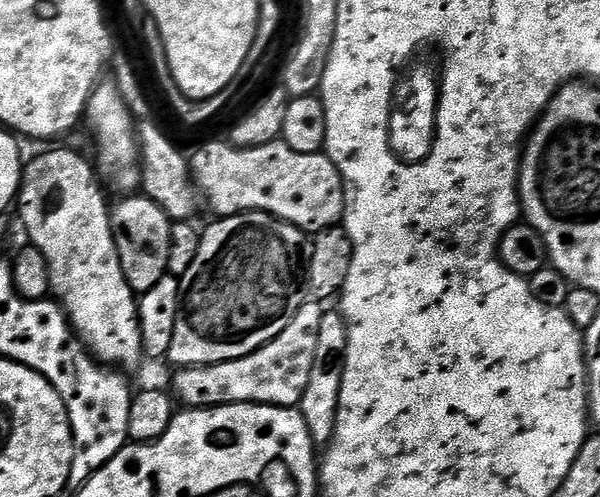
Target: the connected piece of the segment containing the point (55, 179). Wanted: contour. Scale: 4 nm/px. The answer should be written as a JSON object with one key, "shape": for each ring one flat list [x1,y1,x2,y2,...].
{"shape":[[53,147,47,152,33,155,27,161,24,170,24,179,20,181,20,195,18,197,18,208,20,204,20,220,24,223,24,228,28,231,31,247,38,249,46,258,46,266,50,274,50,292,57,304,64,309,64,315,68,317,68,323,72,325,75,333,80,338,81,344,105,366,111,366,117,370,129,370,128,368,136,368,140,364,140,360,145,359,144,343,142,342,142,334,140,333,140,313,138,311,138,296,132,291,132,288,126,282,126,278,122,274,122,262,118,258,118,250,116,243,112,237,112,217,110,215,109,201,104,201,106,197,105,189,102,187,101,181,98,179,97,173,94,171,93,165,88,164,76,152,71,152,68,148]]}

